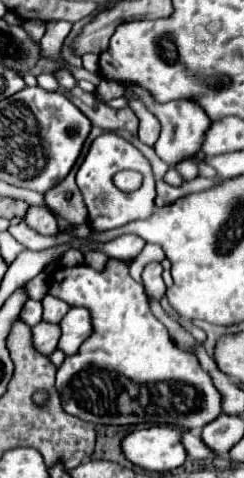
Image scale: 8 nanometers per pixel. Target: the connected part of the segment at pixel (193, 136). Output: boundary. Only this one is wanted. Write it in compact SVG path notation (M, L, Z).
M131 85L131 89L145 101L145 105L147 105L147 107L155 113L155 117L161 121L161 137L159 137L157 143L155 143L157 155L159 155L169 167L173 167L173 165L177 165L177 163L181 163L181 161L185 161L185 159L197 157L197 153L199 153L199 149L201 149L201 141L203 141L203 137L205 137L205 133L207 133L207 129L209 129L209 125L211 125L211 121L209 121L209 117L205 115L205 111L203 111L195 101L187 101L187 99L159 105L159 103L153 101L153 97L151 97L145 89L141 89L141 87L137 87L137 85Z

